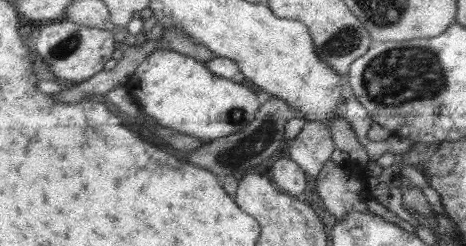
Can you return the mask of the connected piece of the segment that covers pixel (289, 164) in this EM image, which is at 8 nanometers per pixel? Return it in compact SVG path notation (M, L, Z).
M282 155L272 167L272 179L282 193L298 196L306 189L306 175L292 158Z

